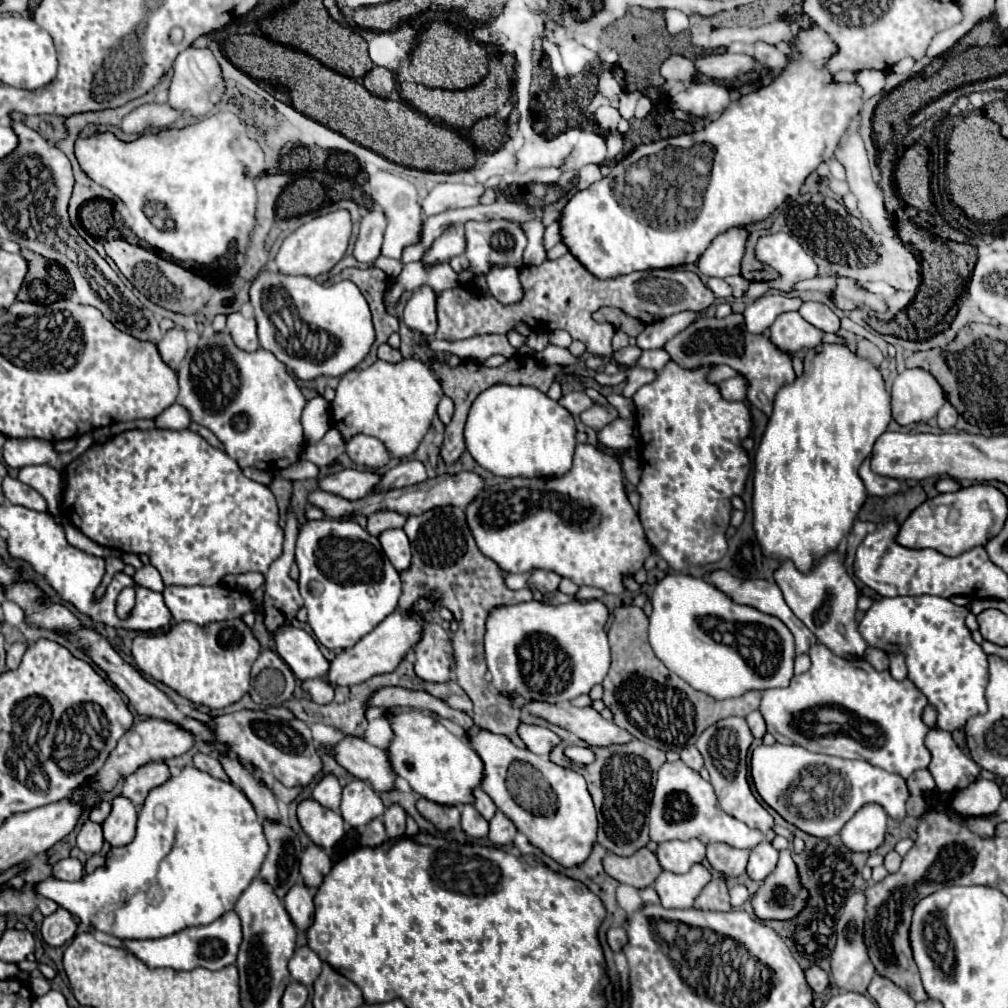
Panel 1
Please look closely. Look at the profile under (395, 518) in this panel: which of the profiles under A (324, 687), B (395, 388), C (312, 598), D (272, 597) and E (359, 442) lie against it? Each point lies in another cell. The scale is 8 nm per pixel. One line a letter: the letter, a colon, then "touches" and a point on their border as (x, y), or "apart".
A: apart
B: apart
C: touches (370, 534)
D: apart
E: apart

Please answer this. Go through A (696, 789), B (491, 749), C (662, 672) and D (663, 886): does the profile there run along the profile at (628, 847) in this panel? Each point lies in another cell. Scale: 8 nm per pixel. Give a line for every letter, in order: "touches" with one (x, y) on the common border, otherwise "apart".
A: touches (653, 785)
B: touches (591, 797)
C: touches (650, 744)
D: apart

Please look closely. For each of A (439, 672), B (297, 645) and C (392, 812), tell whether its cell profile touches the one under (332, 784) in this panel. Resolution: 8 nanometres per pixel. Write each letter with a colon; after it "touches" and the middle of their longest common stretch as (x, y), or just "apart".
A: apart
B: apart
C: apart

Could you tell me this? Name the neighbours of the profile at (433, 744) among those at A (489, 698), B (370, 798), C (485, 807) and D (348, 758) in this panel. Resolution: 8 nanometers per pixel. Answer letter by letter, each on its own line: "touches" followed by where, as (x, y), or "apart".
A: apart
B: apart
C: touches (474, 796)
D: touches (391, 765)

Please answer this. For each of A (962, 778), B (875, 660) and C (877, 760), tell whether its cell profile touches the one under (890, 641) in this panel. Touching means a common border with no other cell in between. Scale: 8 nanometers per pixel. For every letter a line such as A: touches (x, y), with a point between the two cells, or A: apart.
A: touches (943, 730)
B: touches (879, 649)
C: touches (918, 689)

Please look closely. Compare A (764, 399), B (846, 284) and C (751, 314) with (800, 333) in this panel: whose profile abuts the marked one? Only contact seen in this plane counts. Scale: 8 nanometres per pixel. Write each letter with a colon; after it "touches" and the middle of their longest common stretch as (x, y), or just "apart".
A: touches (776, 346)
B: apart
C: touches (778, 316)

